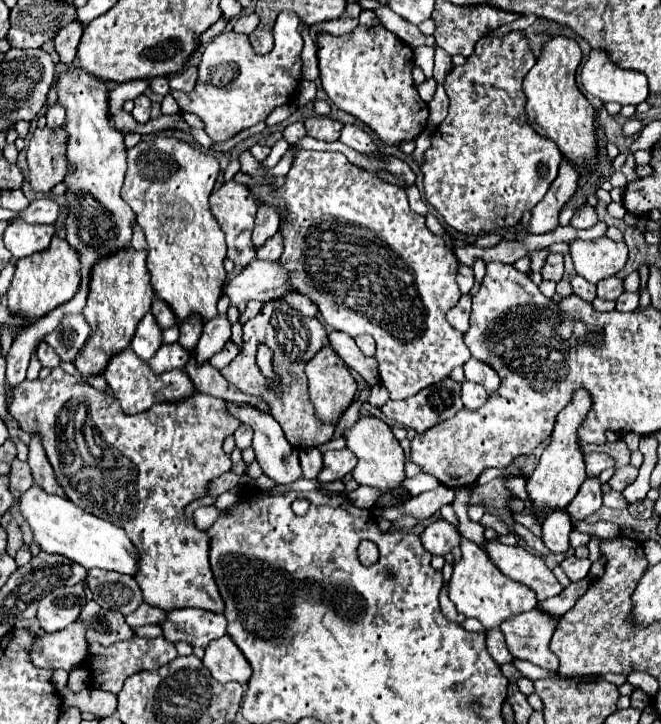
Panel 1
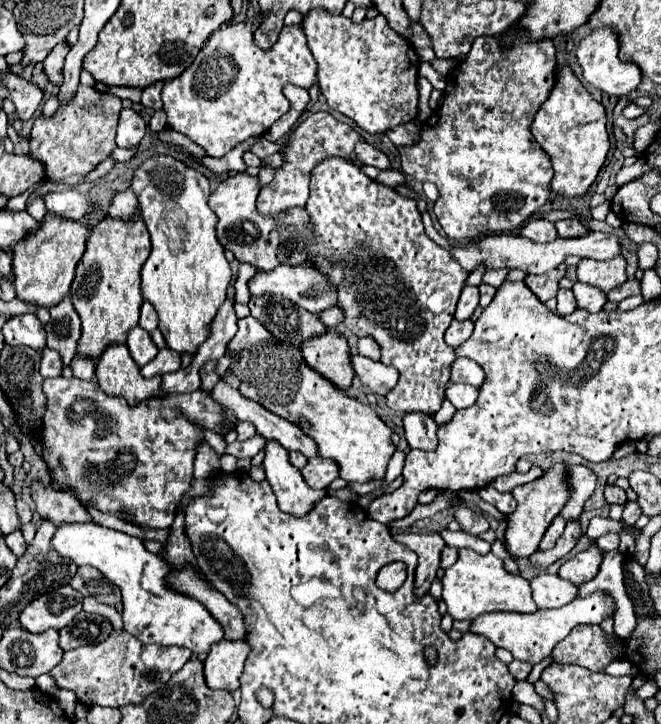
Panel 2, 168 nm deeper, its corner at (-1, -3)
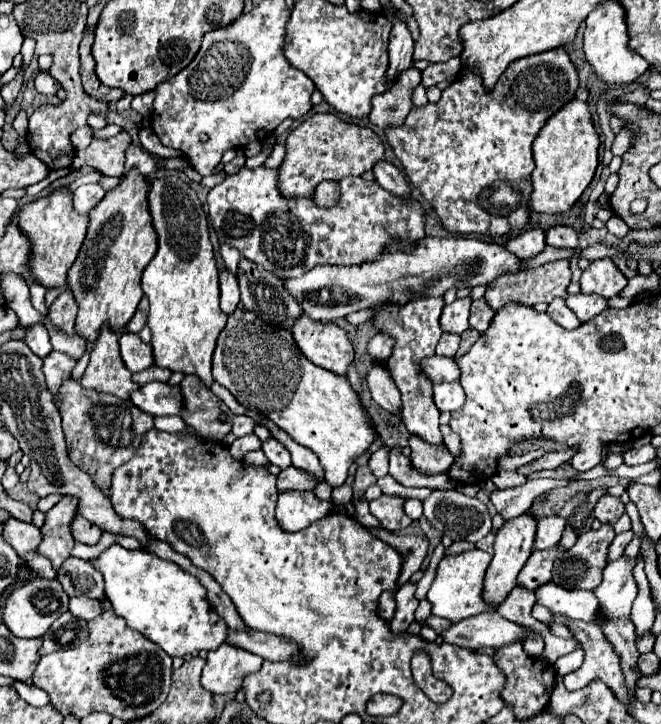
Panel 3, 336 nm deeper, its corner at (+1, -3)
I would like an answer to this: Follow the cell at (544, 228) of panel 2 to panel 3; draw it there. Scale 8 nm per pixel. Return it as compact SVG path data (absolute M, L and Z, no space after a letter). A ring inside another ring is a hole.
M531 228L531 230L527 230L527 232L523 232L523 234L515 236L515 238L511 238L505 246L507 246L509 252L517 254L523 260L533 258L533 256L541 254L543 248L547 246L545 244L545 232L541 228Z

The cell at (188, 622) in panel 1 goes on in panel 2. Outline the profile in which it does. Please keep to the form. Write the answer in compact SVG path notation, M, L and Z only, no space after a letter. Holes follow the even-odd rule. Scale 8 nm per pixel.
M95 522L89 524L61 524L53 536L53 548L57 552L61 552L61 556L71 558L77 566L93 566L97 570L101 570L113 584L117 584L121 588L121 596L123 596L123 628L133 634L137 640L141 640L143 644L159 644L159 646L185 646L195 654L207 654L209 648L217 642L223 640L223 628L221 624L217 624L217 620L209 614L209 610L195 600L193 596L185 596L179 594L177 590L173 590L167 582L167 576L171 572L169 564L165 564L165 560L161 560L159 554L151 554L143 542L139 538L127 536L123 532L111 530L111 528L103 528Z

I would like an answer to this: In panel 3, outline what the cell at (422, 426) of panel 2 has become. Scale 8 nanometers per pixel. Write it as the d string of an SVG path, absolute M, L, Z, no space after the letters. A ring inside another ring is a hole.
M419 436L409 438L409 448L411 448L411 462L417 470L429 472L429 474L439 474L445 472L451 466L453 454L445 444L429 444Z

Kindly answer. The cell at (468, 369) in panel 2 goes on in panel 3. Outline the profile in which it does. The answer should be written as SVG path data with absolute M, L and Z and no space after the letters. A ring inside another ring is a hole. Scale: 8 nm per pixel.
M431 356L423 360L423 372L431 376L435 384L439 382L455 382L461 378L461 370L453 358L443 358L443 356Z

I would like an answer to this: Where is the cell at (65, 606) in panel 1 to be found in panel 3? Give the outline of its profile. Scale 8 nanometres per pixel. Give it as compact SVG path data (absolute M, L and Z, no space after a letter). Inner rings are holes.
M35 578L23 588L11 592L11 596L3 606L3 622L15 636L41 638L51 628L51 624L67 610L69 610L69 596L63 592L59 580Z

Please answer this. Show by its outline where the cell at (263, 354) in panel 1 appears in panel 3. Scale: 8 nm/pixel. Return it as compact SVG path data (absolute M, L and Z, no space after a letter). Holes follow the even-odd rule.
M237 308L237 312L229 316L227 326L219 334L217 348L213 354L213 378L221 386L225 386L237 398L237 402L243 404L247 410L253 410L271 418L293 440L297 440L305 448L311 448L321 460L321 466L325 470L325 482L333 488L341 486L347 480L347 470L355 464L359 456L367 454L369 446L377 438L373 420L365 412L357 392L351 388L347 378L311 364L301 354L289 330L271 328L263 324L263 320L259 320L249 310Z

